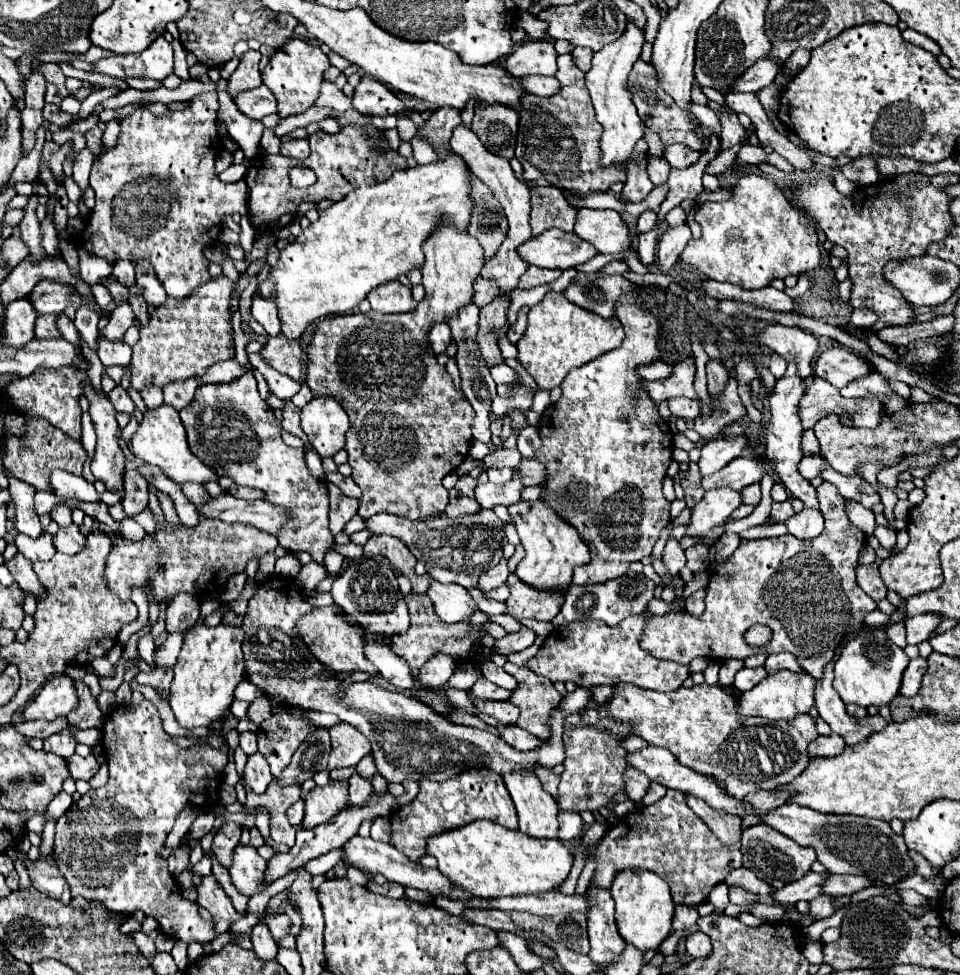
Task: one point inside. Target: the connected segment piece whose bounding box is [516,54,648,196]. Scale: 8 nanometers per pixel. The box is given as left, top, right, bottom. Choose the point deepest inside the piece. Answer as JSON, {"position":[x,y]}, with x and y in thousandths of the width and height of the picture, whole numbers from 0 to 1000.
{"position":[582,142]}

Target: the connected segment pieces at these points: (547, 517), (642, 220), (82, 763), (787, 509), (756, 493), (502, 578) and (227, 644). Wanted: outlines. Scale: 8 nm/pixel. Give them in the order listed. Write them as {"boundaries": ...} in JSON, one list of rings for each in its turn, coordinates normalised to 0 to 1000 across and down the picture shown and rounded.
{"boundaries":[[[[540,515],[529,521],[531,531],[540,544],[542,556],[548,564],[548,570],[538,583],[538,591],[548,599],[565,605],[590,605],[596,597],[596,583],[602,578],[610,578],[615,574],[615,564],[610,556],[606,556],[602,544],[581,529],[569,515]]],[[[671,215],[665,224],[665,238],[675,238],[677,234],[683,232],[683,228],[685,228],[683,219],[679,215]]],[[[96,772],[92,773],[90,777],[83,777],[83,775],[77,773],[77,775],[69,777],[69,782],[71,782],[71,788],[73,788],[73,796],[77,800],[81,800],[81,798],[83,800],[94,800],[104,790],[104,784]]],[[[819,513],[819,515],[804,515],[804,527],[802,527],[802,531],[806,535],[815,535],[815,533],[823,531],[825,527],[827,527],[827,521],[825,521],[823,513]]],[[[781,496],[779,501],[775,501],[775,503],[771,505],[771,509],[773,509],[773,515],[775,515],[775,517],[788,519],[788,517],[792,515],[792,496]]],[[[523,572],[523,574],[513,583],[513,585],[508,585],[508,587],[504,587],[504,589],[500,591],[500,603],[502,603],[504,607],[510,607],[510,605],[523,601],[523,599],[527,597],[529,591],[531,591],[529,574]]],[[[227,640],[225,644],[202,642],[194,650],[177,704],[177,724],[190,747],[200,749],[206,745],[219,745],[240,734],[244,706],[254,697],[252,656],[254,648],[235,640]]]]}

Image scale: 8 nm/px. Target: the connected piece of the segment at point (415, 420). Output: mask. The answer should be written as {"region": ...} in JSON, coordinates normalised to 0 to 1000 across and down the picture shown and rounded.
{"region":[[[456,234],[456,238],[444,246],[442,263],[440,291],[444,295],[444,304],[431,320],[398,322],[385,318],[381,322],[346,324],[331,330],[321,355],[319,394],[327,406],[350,408],[365,427],[360,464],[363,476],[367,478],[367,492],[377,503],[373,521],[377,531],[398,525],[421,529],[425,533],[460,529],[467,513],[467,503],[460,498],[460,490],[483,474],[492,453],[492,431],[496,423],[473,398],[465,377],[454,371],[452,361],[448,361],[446,343],[452,332],[467,330],[481,314],[492,310],[494,289],[504,271],[502,252],[492,242],[473,238],[473,234]]]}

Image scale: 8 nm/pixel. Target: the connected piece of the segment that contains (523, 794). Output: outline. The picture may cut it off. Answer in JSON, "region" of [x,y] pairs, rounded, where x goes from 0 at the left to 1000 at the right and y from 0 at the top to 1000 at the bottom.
{"region":[[[533,792],[525,802],[540,833],[540,851],[554,859],[581,859],[581,823],[563,806],[558,794]]]}

